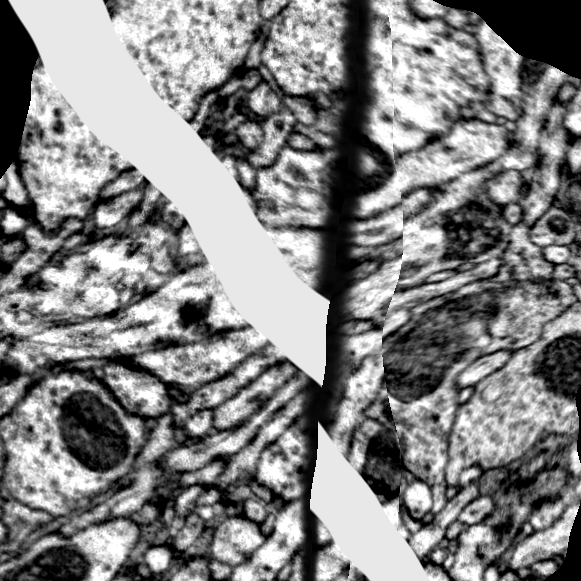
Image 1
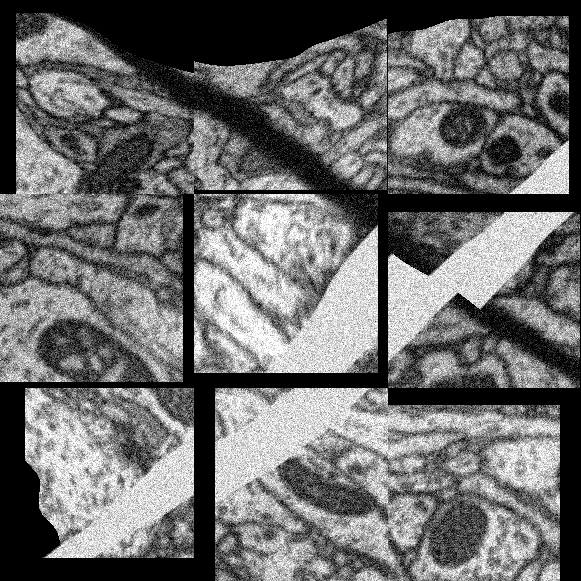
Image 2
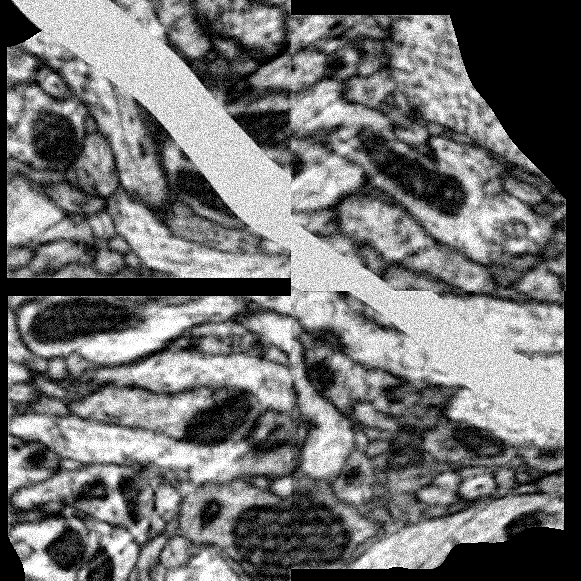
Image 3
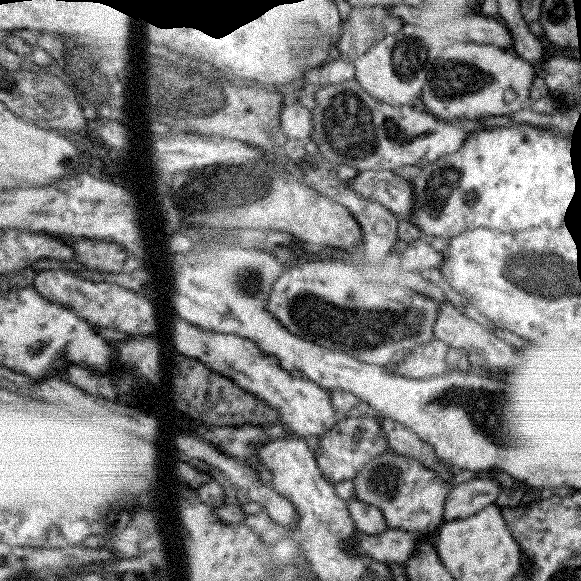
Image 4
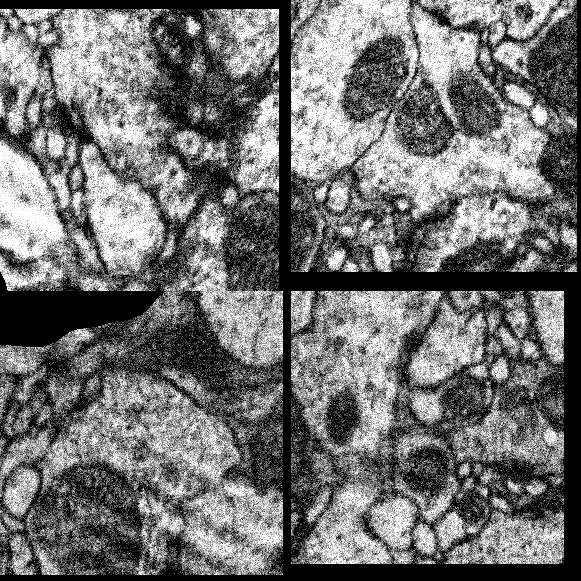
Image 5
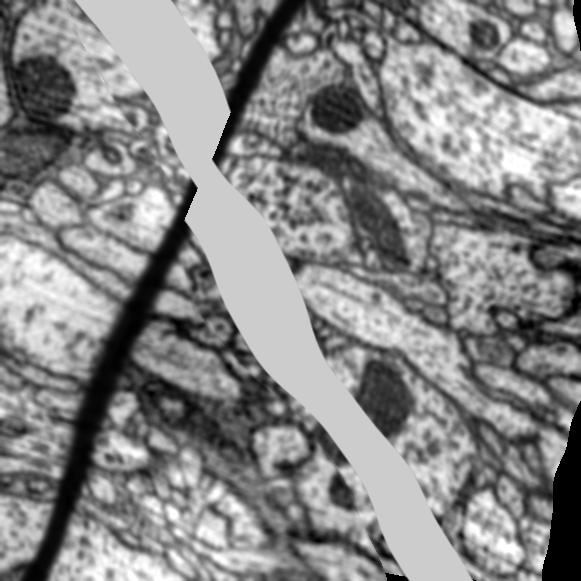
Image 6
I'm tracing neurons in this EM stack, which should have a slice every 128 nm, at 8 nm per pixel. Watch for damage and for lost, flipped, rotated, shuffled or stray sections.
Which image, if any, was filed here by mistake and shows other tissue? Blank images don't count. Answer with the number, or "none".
5

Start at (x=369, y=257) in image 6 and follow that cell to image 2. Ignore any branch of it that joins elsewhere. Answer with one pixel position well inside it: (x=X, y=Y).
(x=471, y=351)

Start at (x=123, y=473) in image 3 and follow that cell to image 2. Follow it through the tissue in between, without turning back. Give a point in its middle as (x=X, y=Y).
(x=572, y=250)

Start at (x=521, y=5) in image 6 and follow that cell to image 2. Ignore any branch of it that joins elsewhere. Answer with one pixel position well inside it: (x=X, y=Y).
(x=504, y=66)

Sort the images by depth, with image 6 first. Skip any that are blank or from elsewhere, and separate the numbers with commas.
6, 1, 2, 3, 4

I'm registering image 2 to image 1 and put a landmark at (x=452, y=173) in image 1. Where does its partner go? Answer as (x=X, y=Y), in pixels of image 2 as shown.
(x=90, y=263)

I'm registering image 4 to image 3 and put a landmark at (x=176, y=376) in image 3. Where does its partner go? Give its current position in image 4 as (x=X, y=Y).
(x=282, y=242)

